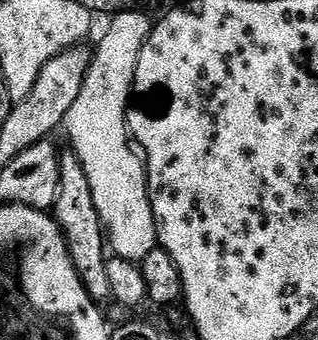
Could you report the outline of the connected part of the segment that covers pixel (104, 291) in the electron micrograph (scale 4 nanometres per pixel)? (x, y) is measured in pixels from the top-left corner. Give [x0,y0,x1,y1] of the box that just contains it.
[53,151,111,303]

